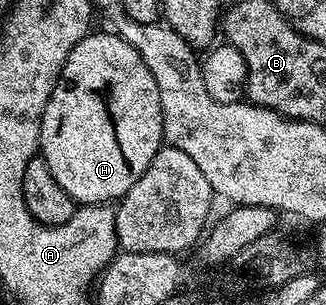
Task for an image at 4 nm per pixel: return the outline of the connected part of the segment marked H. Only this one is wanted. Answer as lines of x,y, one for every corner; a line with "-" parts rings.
89,32
81,42
74,44
74,48
62,68
60,78
54,84
54,92
46,104
46,112
42,112
42,128
40,129
39,153
43,157
44,163
50,168
50,176
54,176
58,188
62,188
62,192
66,192
77,204
112,204
123,198
124,194
130,192
132,185
142,176
142,172
146,172
146,168
150,168
150,160
154,160
154,156
164,142
162,100
158,96
158,84
154,80
154,76
150,76
150,68
146,68
146,60
142,60
142,56
138,56
138,52
134,48
130,48
130,44
126,44
126,40
122,40
118,35
111,32
96,33

